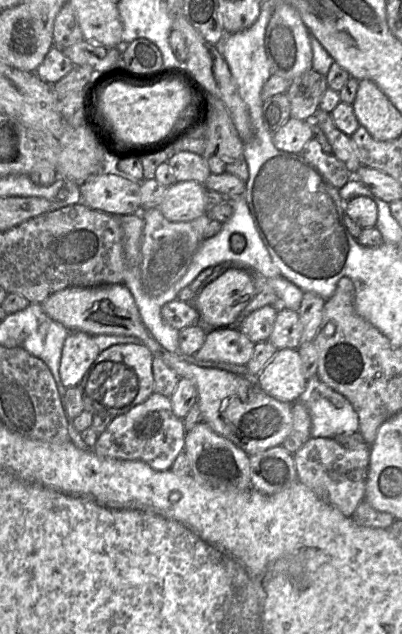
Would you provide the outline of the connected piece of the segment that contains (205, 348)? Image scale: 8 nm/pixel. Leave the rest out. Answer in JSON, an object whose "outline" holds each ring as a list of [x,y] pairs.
{"outline":[[[209,329],[202,347],[194,357],[200,361],[246,365],[252,357],[254,347],[255,344],[239,330]]]}

